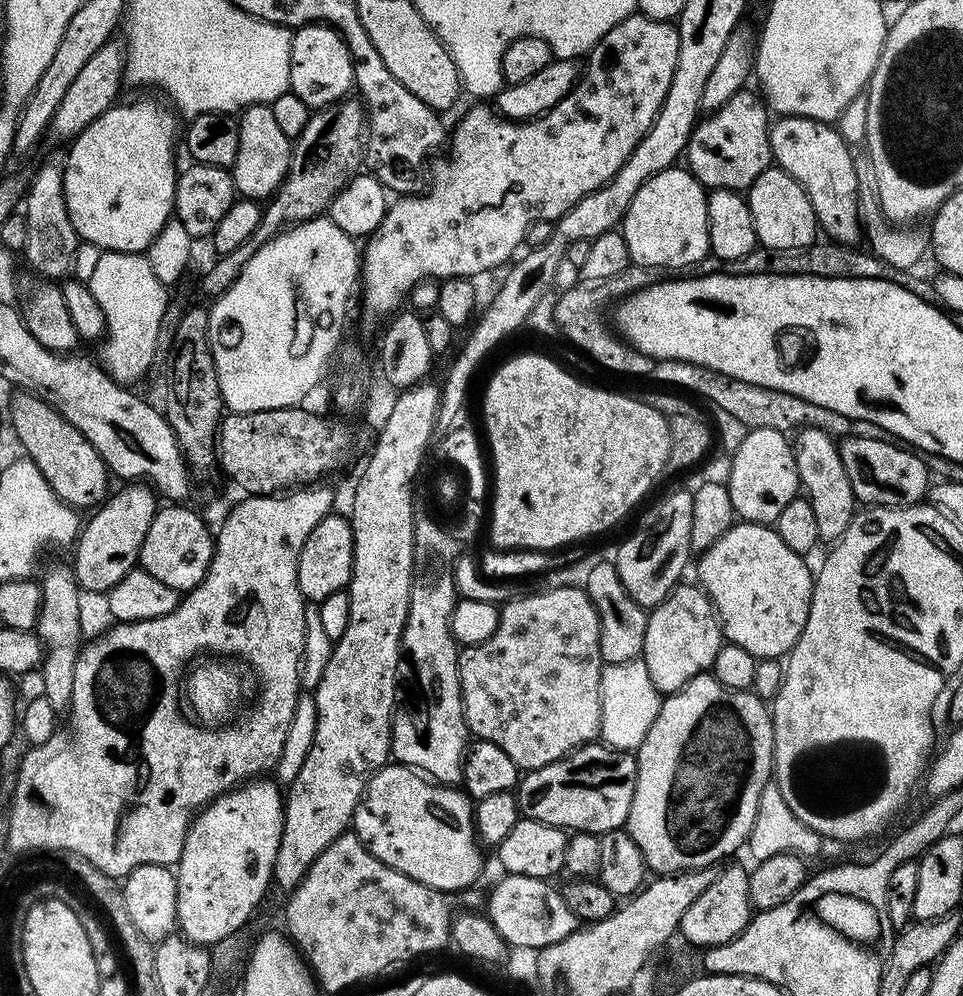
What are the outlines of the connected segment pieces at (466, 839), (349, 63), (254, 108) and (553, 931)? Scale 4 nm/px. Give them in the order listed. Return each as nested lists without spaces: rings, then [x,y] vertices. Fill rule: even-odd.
[[[396,764],[383,769],[385,776],[394,787],[400,788],[397,792],[375,792],[369,790],[364,793],[358,802],[355,814],[352,815],[351,827],[357,838],[364,843],[386,866],[414,878],[431,888],[437,888],[445,894],[453,894],[459,888],[468,888],[480,876],[484,868],[484,860],[480,857],[482,851],[476,835],[476,821],[474,819],[474,804],[459,787],[447,784],[438,784],[425,778],[415,768],[407,764]],[[388,808],[405,808],[408,816],[396,817]]]
[[[326,23],[304,24],[292,32],[290,46],[291,95],[296,95],[308,110],[328,108],[353,91],[356,78],[356,64],[352,51],[343,36]]]
[[[250,104],[239,113],[238,158],[231,166],[232,181],[237,193],[245,200],[264,202],[275,195],[291,166],[293,141],[288,140],[278,117],[266,104]]]
[[[510,874],[502,878],[491,890],[484,910],[491,925],[511,947],[539,950],[562,941],[579,928],[579,917],[566,905],[561,891],[556,886],[550,886],[548,880]]]

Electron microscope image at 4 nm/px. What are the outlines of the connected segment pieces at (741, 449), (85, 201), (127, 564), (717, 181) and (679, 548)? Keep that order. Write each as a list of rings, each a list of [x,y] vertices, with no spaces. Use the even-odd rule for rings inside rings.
[[[754,428],[743,434],[744,441],[737,446],[726,477],[730,502],[741,521],[771,525],[801,491],[796,453],[789,437],[778,430]]]
[[[132,100],[129,104],[117,103],[106,114],[102,114],[86,130],[82,130],[79,136],[71,141],[72,160],[63,161],[64,170],[64,197],[66,198],[66,210],[70,214],[70,222],[74,222],[74,230],[85,245],[93,244],[96,250],[105,252],[139,252],[143,253],[154,242],[154,238],[166,226],[166,222],[173,219],[174,205],[176,202],[176,156],[172,151],[176,148],[176,120],[178,116],[167,103],[159,104],[156,100]]]
[[[129,483],[117,496],[109,495],[90,522],[83,525],[74,548],[76,560],[72,562],[76,580],[83,591],[107,593],[137,565],[142,541],[158,511],[156,500],[157,493],[147,483]]]
[[[748,91],[736,92],[721,108],[707,113],[692,132],[686,153],[686,167],[705,189],[721,188],[743,193],[767,168],[773,167],[768,133],[770,109],[755,91]]]
[[[672,492],[660,500],[640,520],[640,525],[620,544],[614,555],[618,578],[626,586],[626,594],[634,598],[646,610],[661,604],[669,592],[681,583],[688,556],[693,555],[690,542],[690,518],[692,517],[692,492]]]

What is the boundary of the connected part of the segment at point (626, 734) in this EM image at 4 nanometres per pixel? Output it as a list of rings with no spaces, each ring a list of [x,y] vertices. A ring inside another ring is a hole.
[[[643,658],[617,664],[604,664],[600,670],[600,701],[602,722],[599,739],[610,748],[632,752],[646,738],[654,718],[658,718],[662,693],[650,682],[650,670],[646,670]]]

